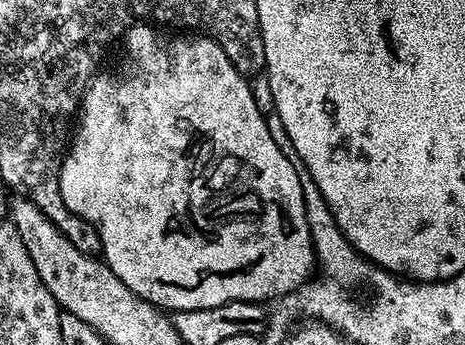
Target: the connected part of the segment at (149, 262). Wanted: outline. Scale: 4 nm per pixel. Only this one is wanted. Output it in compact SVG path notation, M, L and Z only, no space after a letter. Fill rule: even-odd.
M136 25L130 30L127 30L124 39L125 42L128 41L130 44L126 47L126 62L122 65L122 73L105 73L105 71L102 71L91 77L88 82L88 88L82 98L80 106L80 116L76 121L77 129L79 125L78 134L76 134L76 129L72 137L72 144L65 154L62 169L58 173L58 178L60 179L60 195L64 199L68 211L80 215L87 223L93 225L94 228L97 229L100 239L102 240L101 256L104 258L106 266L109 267L110 270L137 295L137 297L143 297L145 301L151 301L153 305L159 306L166 311L177 311L180 309L211 309L212 307L220 307L229 301L257 301L259 303L270 303L273 297L282 297L285 293L290 292L290 294L293 294L295 291L301 289L307 281L311 280L312 274L316 269L314 244L312 243L312 235L308 227L308 215L304 215L304 195L300 191L300 179L297 177L294 168L292 168L292 163L288 163L288 159L284 159L283 153L280 152L280 147L276 147L275 141L272 140L272 131L268 131L268 123L266 122L267 114L265 112L262 113L261 107L258 106L258 101L254 98L253 91L250 90L251 82L236 71L236 67L230 62L228 55L224 55L224 51L211 37L205 35L186 35L182 43L158 43L158 35L156 32L152 31L145 35Z

